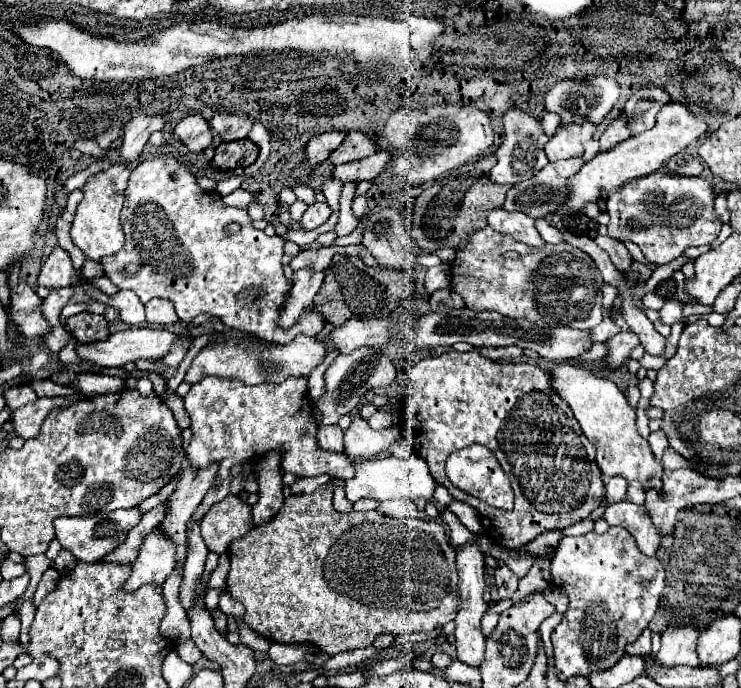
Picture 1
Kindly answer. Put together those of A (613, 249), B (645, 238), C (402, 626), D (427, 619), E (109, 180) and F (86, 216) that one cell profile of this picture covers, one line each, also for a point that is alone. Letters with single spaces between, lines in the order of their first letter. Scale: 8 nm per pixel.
A
B
C D
E F

